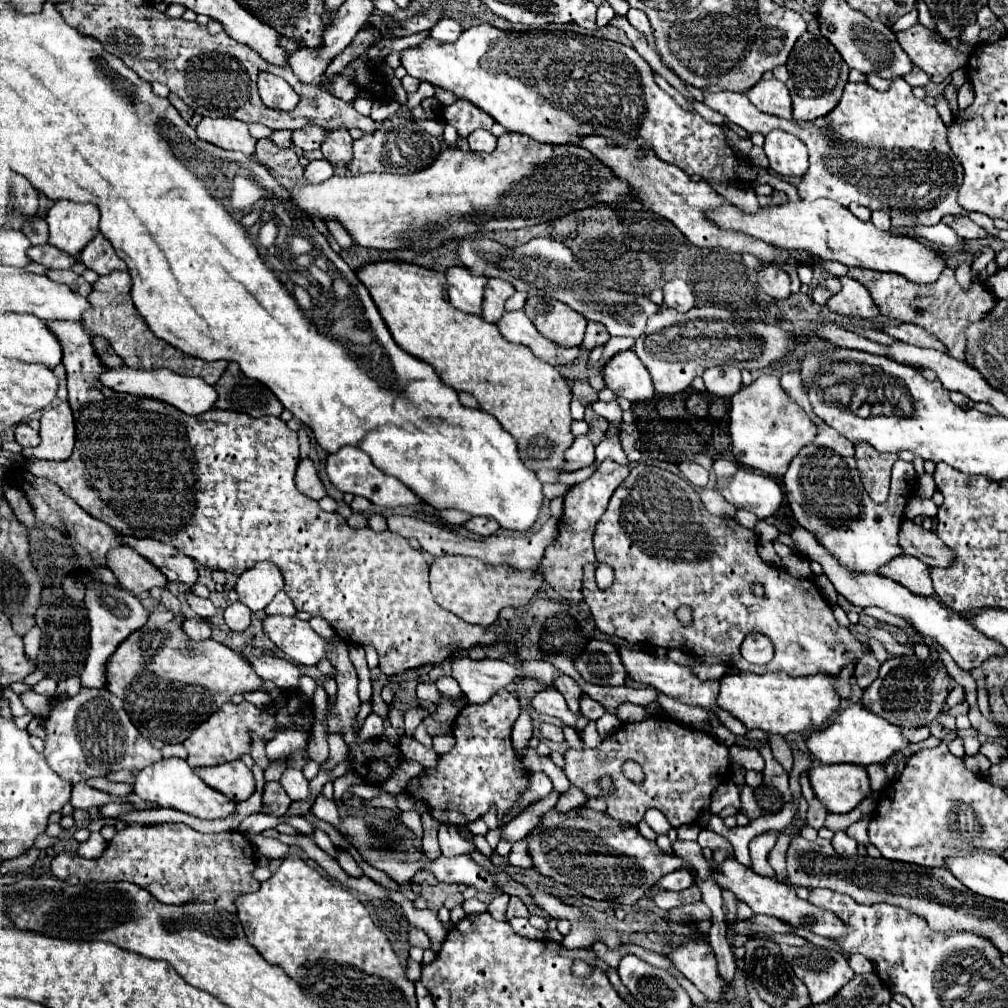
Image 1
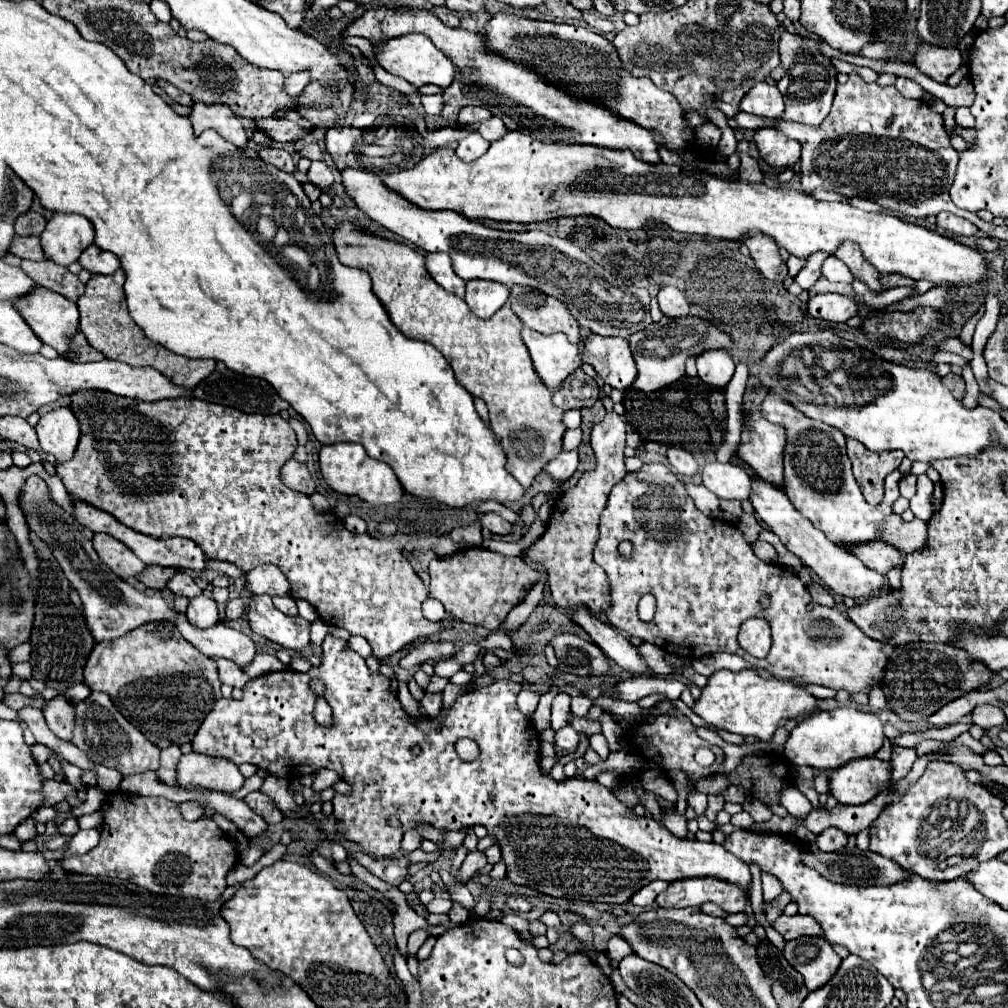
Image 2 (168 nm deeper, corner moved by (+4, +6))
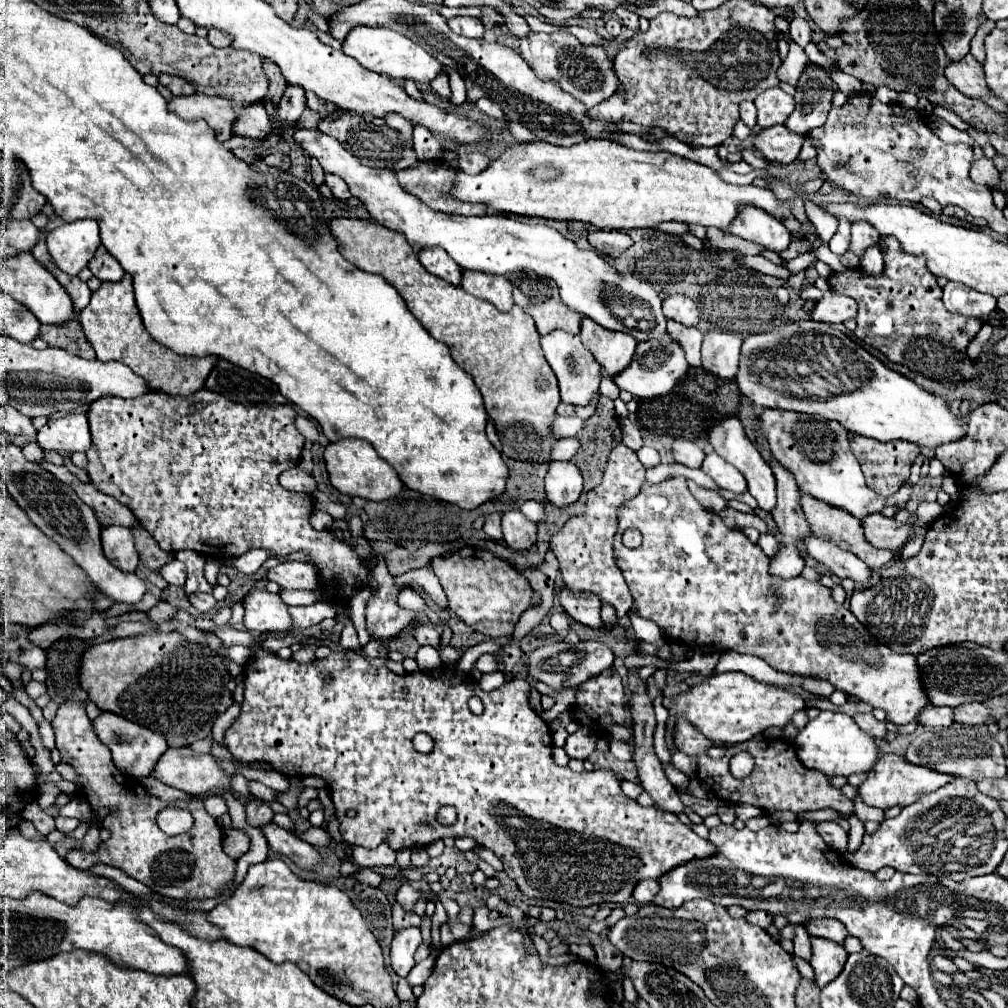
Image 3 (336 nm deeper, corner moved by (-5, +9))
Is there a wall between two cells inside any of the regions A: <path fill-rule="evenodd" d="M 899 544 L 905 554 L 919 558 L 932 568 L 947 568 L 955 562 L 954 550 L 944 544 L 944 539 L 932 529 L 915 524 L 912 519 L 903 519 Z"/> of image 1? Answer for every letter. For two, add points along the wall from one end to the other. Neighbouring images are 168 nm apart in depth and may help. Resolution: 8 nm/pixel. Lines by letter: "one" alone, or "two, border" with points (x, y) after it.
A: one

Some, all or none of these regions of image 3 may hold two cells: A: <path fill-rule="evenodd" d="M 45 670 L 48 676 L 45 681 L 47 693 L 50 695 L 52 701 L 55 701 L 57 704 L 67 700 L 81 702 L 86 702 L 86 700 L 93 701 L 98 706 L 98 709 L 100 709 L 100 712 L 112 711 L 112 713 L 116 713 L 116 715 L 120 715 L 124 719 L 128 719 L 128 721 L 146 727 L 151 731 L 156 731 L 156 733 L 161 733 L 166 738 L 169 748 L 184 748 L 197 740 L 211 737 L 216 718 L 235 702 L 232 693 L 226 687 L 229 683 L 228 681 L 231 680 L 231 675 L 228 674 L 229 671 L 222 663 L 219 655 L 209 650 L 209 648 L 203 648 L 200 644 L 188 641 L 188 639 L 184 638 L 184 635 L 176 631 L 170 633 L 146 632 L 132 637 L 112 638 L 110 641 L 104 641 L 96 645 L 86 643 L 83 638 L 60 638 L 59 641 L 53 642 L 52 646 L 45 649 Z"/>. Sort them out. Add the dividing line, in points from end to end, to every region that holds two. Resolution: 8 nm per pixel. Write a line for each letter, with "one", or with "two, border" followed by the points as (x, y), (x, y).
A: two, border (92, 644), (83, 654), (78, 671), (79, 684), (87, 694), (88, 699)

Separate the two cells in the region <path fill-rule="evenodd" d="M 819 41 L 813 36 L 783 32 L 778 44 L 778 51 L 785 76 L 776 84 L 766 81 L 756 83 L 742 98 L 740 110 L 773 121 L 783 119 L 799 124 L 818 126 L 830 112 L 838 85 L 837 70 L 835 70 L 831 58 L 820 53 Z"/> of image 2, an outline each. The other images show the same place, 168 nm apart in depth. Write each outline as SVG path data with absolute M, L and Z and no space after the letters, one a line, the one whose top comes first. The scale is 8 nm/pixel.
M783 32L778 44L780 64L784 67L785 76L776 82L777 89L783 95L785 108L781 119L809 126L818 126L828 116L835 97L837 70L831 58L819 51L818 38Z
M758 82L745 94L740 102L740 110L747 114L777 121L784 114L784 98L776 84Z

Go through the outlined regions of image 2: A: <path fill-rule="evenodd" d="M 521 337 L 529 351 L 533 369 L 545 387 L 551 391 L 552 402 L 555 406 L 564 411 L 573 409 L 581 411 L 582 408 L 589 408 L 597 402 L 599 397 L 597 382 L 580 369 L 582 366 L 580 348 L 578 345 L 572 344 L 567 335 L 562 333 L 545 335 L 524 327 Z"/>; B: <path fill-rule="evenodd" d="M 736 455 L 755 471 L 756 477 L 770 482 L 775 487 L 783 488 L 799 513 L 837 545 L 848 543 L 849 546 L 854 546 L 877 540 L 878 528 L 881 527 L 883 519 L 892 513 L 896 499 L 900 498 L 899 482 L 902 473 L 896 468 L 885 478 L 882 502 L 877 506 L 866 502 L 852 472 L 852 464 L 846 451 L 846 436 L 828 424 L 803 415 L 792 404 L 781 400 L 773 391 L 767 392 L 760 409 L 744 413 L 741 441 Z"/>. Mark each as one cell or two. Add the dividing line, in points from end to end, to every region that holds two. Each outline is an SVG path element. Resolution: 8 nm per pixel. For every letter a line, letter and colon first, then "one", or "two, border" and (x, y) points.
A: two, border (579, 369), (573, 371), (558, 389), (552, 393)
B: two, border (760, 409), (760, 413), (766, 419), (784, 429), (783, 487)

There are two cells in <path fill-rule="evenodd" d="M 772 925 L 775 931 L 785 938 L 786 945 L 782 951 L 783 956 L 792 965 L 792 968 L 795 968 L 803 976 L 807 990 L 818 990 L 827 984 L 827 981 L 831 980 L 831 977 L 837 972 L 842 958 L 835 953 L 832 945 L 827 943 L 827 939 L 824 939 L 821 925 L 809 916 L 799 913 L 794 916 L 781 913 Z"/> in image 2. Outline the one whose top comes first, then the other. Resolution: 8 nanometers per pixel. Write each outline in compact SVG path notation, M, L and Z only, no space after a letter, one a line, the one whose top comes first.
M781 913L772 925L775 931L782 934L785 941L795 940L802 936L824 937L823 929L816 920L799 913L794 916Z
M802 936L786 941L782 951L787 962L804 978L807 990L818 990L835 975L842 958L824 937Z

